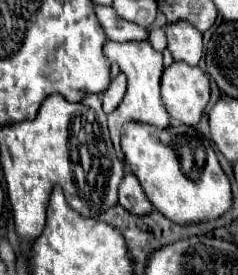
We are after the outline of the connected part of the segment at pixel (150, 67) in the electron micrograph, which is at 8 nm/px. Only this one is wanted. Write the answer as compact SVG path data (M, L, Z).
M108 41L104 45L104 55L108 57L110 63L116 63L120 67L120 71L128 77L128 89L126 95L122 99L122 103L118 105L118 109L108 115L108 127L110 127L110 137L112 143L116 147L118 157L122 159L120 153L120 131L128 121L140 121L140 123L148 123L154 125L158 129L164 129L170 125L170 117L162 105L160 99L160 75L162 75L162 53L154 51L148 41L124 41L124 43L116 43L116 41Z

